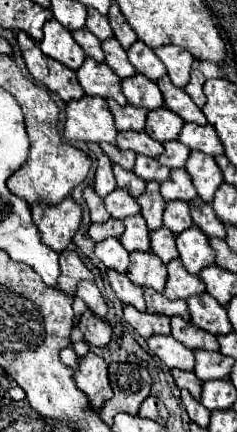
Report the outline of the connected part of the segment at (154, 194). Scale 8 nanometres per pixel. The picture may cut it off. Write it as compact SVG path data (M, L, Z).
M150 181L146 185L146 191L136 199L138 205L142 207L142 217L146 219L146 225L150 231L156 231L162 227L162 213L164 213L164 199L160 195L160 185Z

